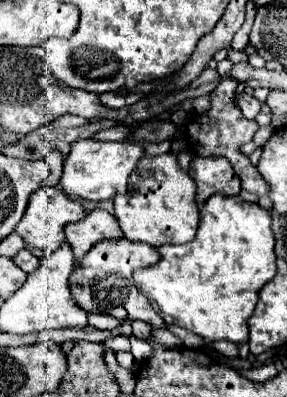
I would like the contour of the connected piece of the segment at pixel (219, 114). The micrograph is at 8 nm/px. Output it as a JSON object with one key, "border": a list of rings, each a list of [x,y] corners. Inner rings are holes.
{"border":[[[222,60],[216,66],[218,74],[220,74],[220,84],[210,92],[210,110],[202,112],[202,114],[194,114],[192,122],[188,122],[188,140],[190,140],[190,148],[194,154],[198,156],[226,156],[236,172],[236,176],[242,182],[242,188],[256,194],[256,196],[264,196],[268,194],[268,184],[264,182],[264,178],[258,174],[256,166],[252,166],[250,158],[244,156],[240,152],[240,144],[246,144],[254,138],[258,124],[254,120],[246,120],[240,112],[240,108],[236,106],[236,88],[238,88],[238,80],[232,78],[230,70],[232,70],[232,62],[230,60]]]}

